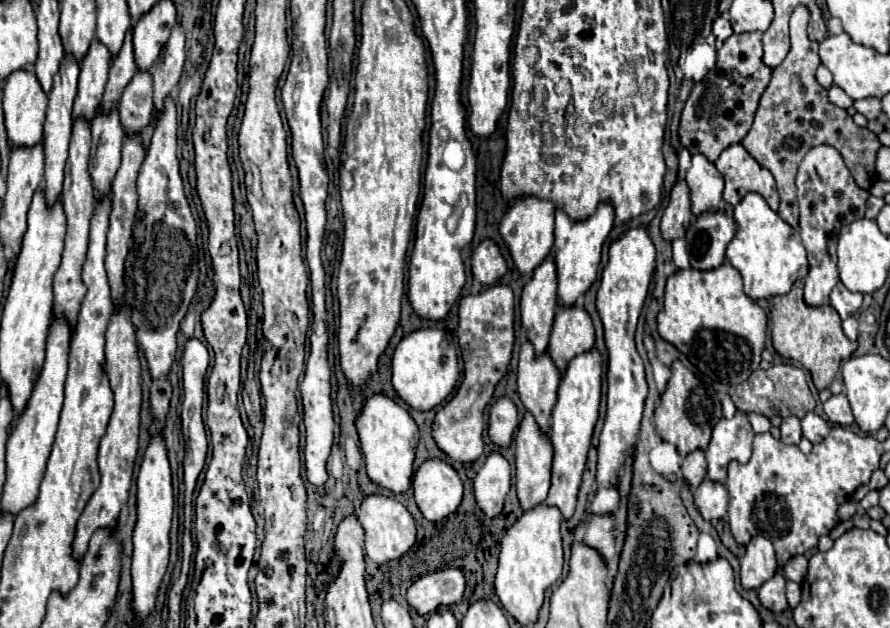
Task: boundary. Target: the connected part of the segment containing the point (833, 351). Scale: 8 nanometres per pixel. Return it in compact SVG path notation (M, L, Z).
M797 280L789 294L773 296L769 300L771 312L771 336L773 336L773 348L783 356L791 358L799 364L803 364L811 376L817 390L829 388L835 374L839 372L839 364L849 360L851 354L857 348L857 342L851 342L843 330L841 330L841 318L835 314L835 308L829 304L823 306L807 306L803 302L803 282Z

